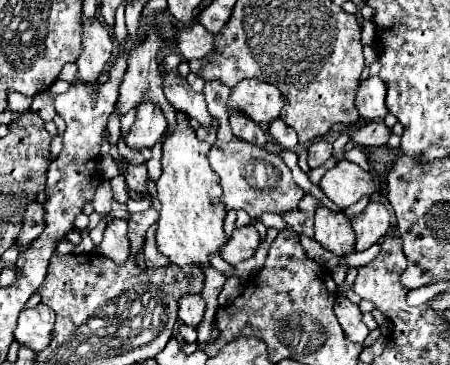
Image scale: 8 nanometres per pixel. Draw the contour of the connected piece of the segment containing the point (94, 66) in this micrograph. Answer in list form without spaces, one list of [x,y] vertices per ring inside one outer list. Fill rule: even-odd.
[[[81,18],[83,26],[83,42],[81,54],[77,56],[79,76],[87,84],[97,84],[99,74],[112,59],[113,41],[107,28],[99,22],[99,18]]]

